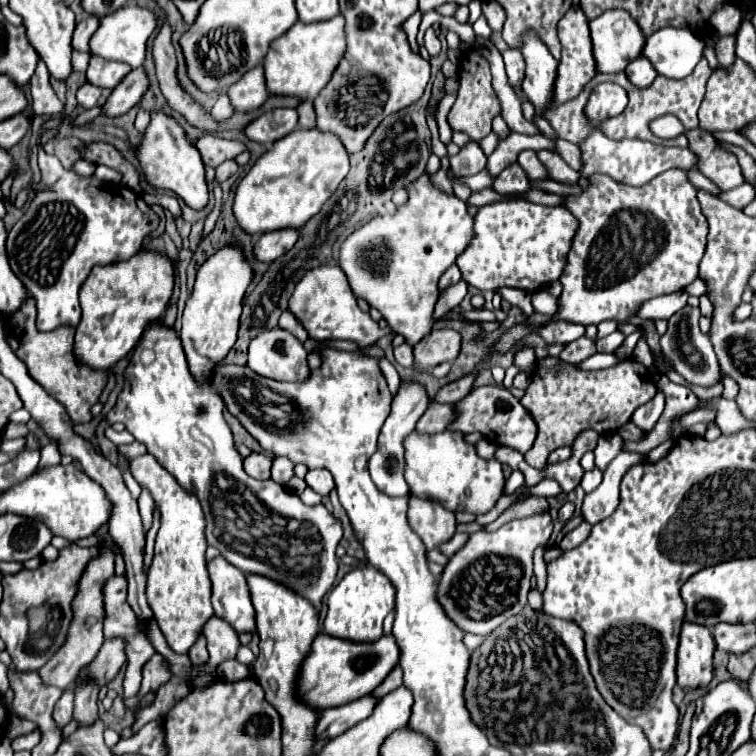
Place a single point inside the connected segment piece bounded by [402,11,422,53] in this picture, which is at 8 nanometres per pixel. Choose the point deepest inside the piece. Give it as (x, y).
(411, 26)

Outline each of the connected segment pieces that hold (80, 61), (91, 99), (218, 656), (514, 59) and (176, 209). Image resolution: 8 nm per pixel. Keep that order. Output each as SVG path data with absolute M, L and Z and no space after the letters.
M74 52L72 54L72 72L84 72L88 68L88 60L90 60L90 54Z
M82 84L76 92L76 100L78 100L78 106L82 108L94 108L94 106L102 106L106 102L106 96L110 96L110 90L108 88L96 88L92 84Z
M212 616L204 624L204 630L202 632L204 632L206 640L208 640L208 652L210 652L208 666L218 668L224 660L230 660L230 658L236 656L236 650L240 646L238 634L222 618Z
M508 48L502 52L504 56L504 64L506 64L506 74L508 74L508 82L512 86L520 86L522 84L522 76L524 76L524 58L518 50Z
M144 194L144 200L146 200L146 204L160 204L164 208L168 208L174 218L182 216L182 208L180 208L180 204L178 204L178 200L174 196L152 196L152 194Z

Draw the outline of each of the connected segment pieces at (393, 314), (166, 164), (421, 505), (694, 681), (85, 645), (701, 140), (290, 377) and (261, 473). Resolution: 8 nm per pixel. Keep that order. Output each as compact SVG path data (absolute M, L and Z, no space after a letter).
M420 176L406 188L410 200L396 214L376 216L344 240L340 268L346 272L356 296L378 308L388 326L402 334L406 344L414 346L434 326L438 278L470 242L472 216L462 200L440 192L428 176Z
M150 112L150 124L146 126L142 140L134 150L142 168L144 180L152 188L170 190L180 196L188 206L200 210L208 202L208 186L204 180L204 164L198 148L188 140L184 128L164 112Z
M416 494L408 496L408 524L428 550L446 542L456 528L454 512L442 508L442 504L434 500L426 500Z
M684 622L678 646L678 686L702 688L712 680L714 640L708 628Z
M98 542L98 556L94 560L90 560L90 564L86 566L86 572L78 584L78 594L72 602L72 610L74 610L74 616L70 620L70 628L68 628L68 634L66 634L66 640L64 644L56 650L56 654L38 670L42 680L46 684L52 684L52 686L58 686L62 690L66 690L68 686L74 684L74 680L80 676L80 672L94 660L94 656L98 654L102 642L104 642L104 632L102 632L102 622L104 622L104 596L102 596L102 590L104 590L104 584L110 576L114 576L114 554L112 550Z
M706 130L688 132L690 150L698 156L698 170L720 190L732 190L744 182L738 158L722 148L720 142Z
M272 328L250 342L248 366L260 376L284 382L302 382L308 376L308 352L302 342L284 328Z
M252 452L250 456L244 458L244 470L258 480L266 480L270 478L270 466L272 466L272 458L264 456L264 454L256 454Z

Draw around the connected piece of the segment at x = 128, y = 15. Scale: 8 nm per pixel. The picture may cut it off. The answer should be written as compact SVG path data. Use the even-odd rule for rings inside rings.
M128 4L126 8L120 8L118 12L100 20L98 30L90 38L90 54L100 56L104 60L124 62L124 64L130 64L132 68L138 68L138 66L144 64L146 42L152 36L154 28L156 28L154 12L150 12L146 8L140 8L136 4Z

